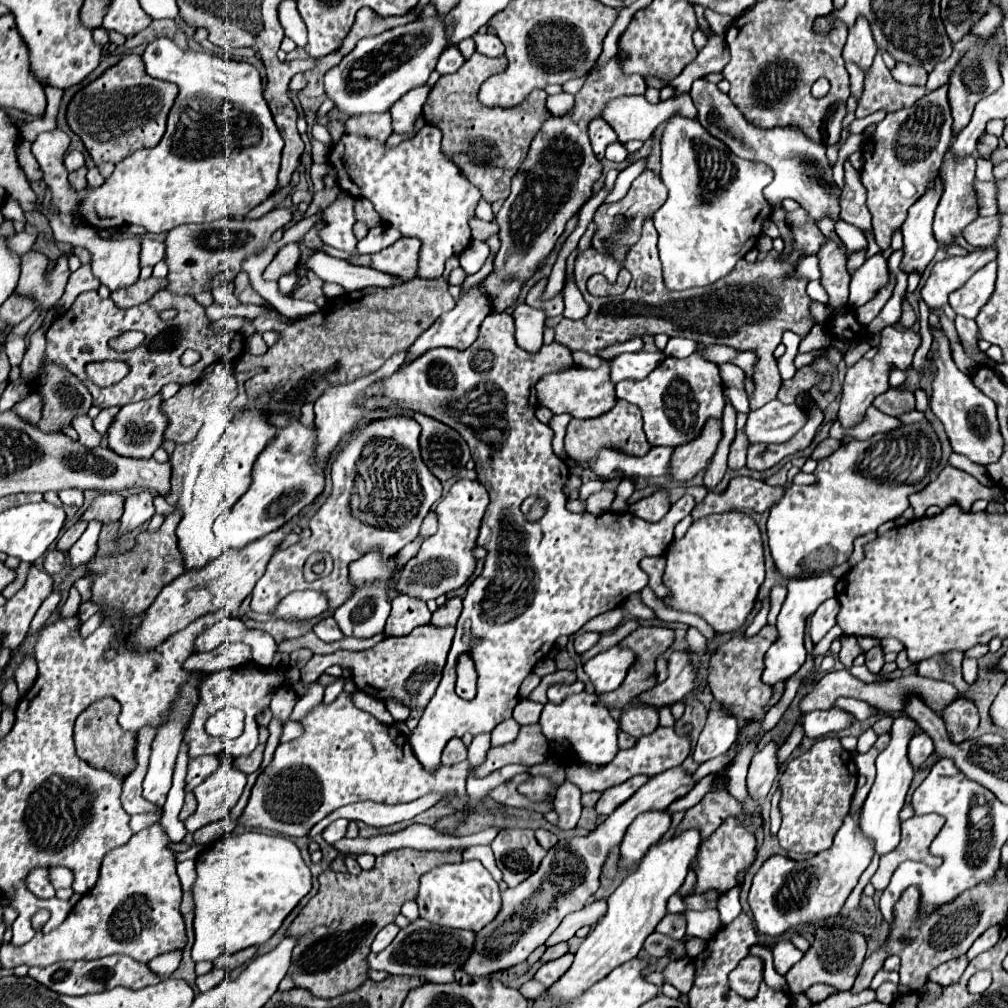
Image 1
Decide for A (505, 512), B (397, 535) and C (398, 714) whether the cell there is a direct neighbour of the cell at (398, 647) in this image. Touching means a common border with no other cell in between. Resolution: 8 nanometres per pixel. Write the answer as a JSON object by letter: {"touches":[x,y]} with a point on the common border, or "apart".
{"A":{"touches":[442,669]},"B":"apart","C":{"touches":[399,701]}}

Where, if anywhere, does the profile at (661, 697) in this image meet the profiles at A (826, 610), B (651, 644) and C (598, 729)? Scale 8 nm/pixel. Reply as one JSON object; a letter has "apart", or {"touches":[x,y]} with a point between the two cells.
{"A":"apart","B":{"touches":[647,689]},"C":"apart"}

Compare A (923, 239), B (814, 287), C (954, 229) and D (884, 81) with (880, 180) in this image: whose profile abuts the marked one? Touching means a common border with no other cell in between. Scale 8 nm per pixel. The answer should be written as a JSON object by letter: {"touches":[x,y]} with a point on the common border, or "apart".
{"A":{"touches":[918,199]},"B":"apart","C":{"touches":[942,161]},"D":{"touches":[907,106]}}

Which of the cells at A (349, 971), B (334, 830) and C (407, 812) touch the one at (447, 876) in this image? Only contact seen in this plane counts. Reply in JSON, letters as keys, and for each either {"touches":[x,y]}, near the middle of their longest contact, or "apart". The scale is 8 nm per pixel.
{"A":{"touches":[429,871]},"B":"apart","C":"apart"}

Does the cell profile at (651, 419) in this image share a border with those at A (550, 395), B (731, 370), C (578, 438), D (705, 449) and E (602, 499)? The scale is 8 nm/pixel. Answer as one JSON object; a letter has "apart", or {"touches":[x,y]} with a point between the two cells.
{"A":{"touches":[615,392]},"B":{"touches":[720,376]},"C":{"touches":[642,418]},"D":{"touches":[699,432]},"E":"apart"}

